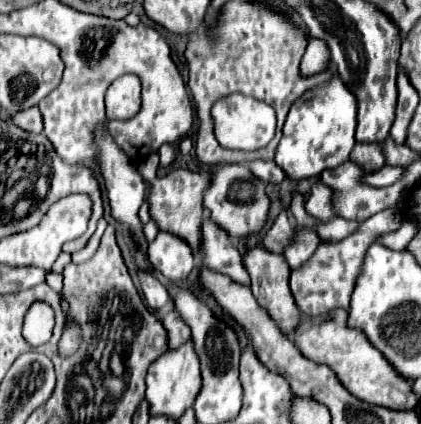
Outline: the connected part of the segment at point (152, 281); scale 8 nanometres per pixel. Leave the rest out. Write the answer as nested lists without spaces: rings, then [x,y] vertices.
[[[139,273],[139,281],[141,281],[141,291],[147,299],[147,305],[157,311],[157,313],[167,313],[173,311],[173,303],[171,303],[171,295],[167,293],[167,289],[151,275],[147,273]]]

